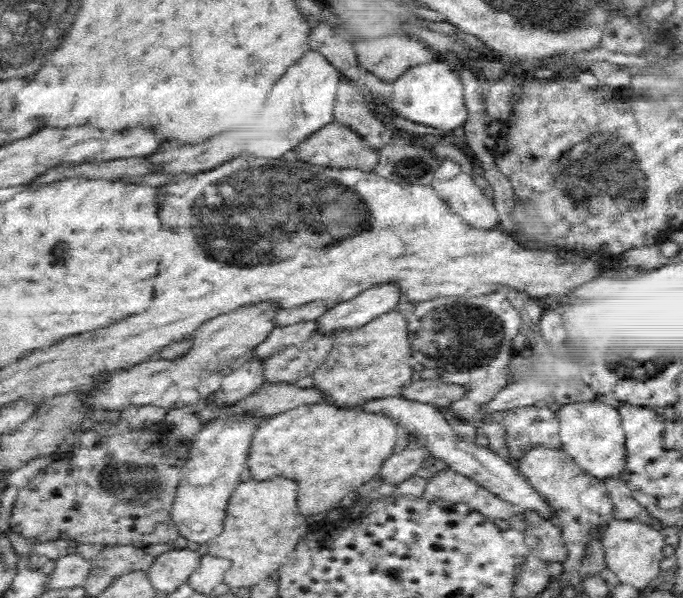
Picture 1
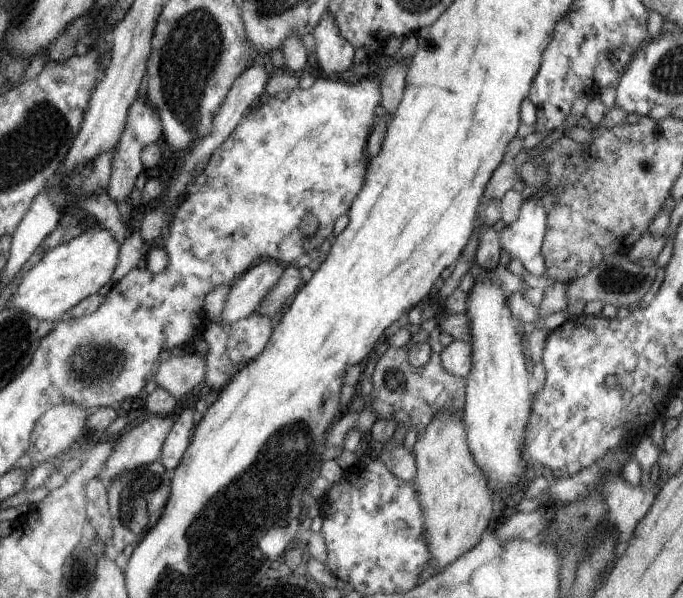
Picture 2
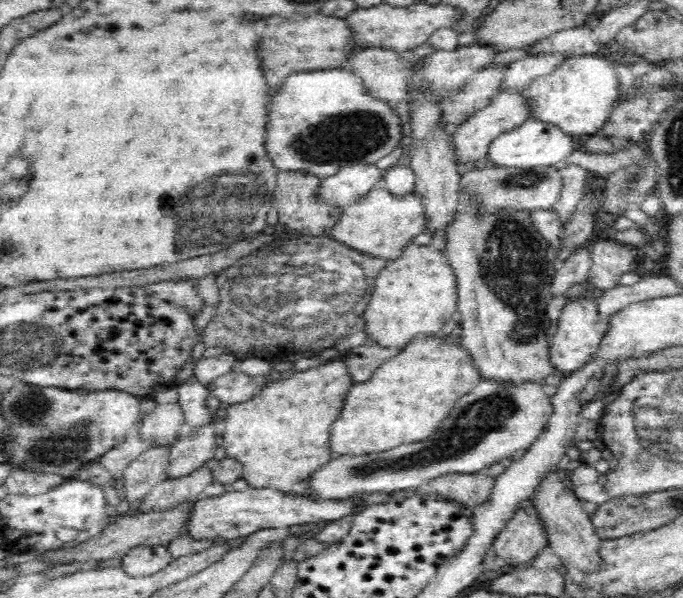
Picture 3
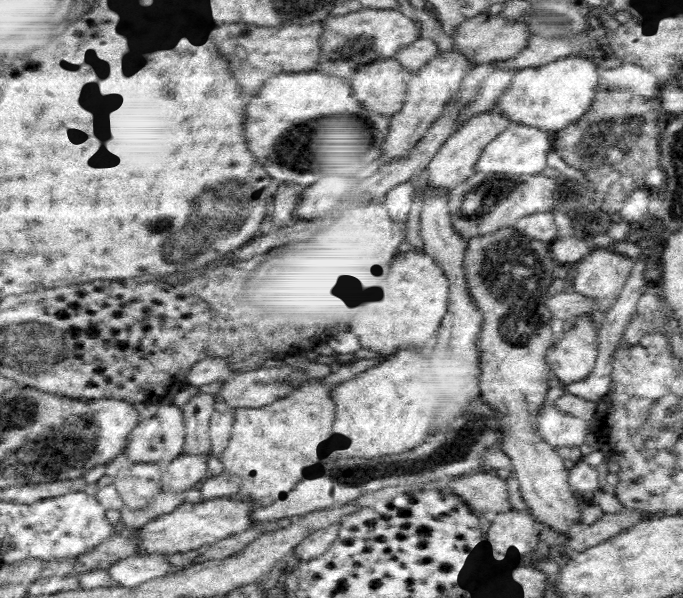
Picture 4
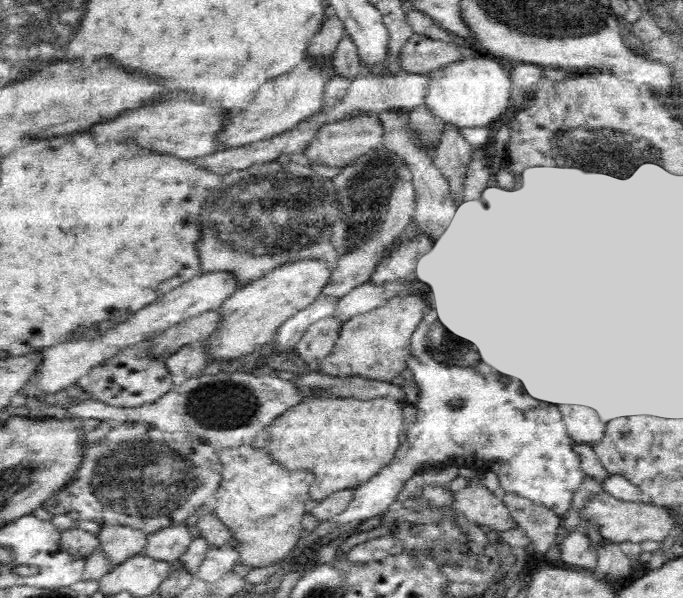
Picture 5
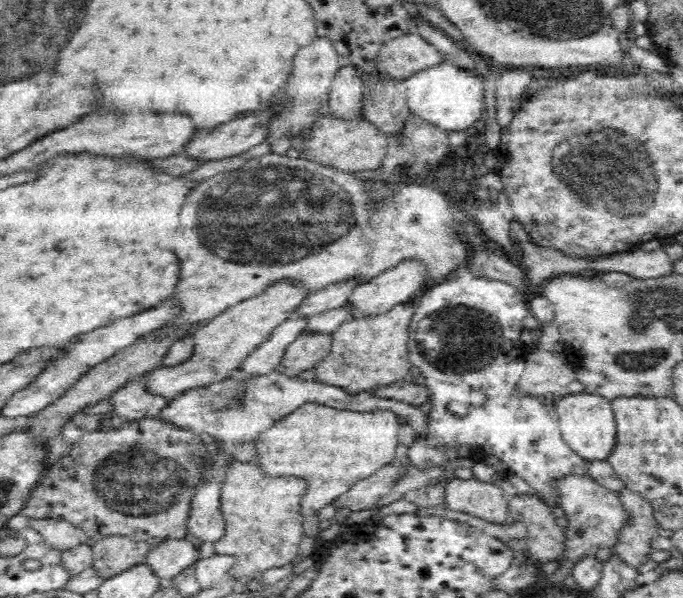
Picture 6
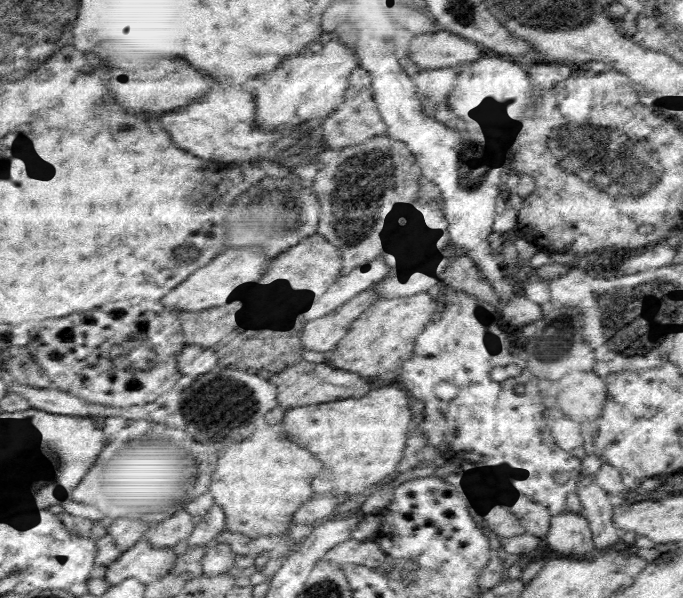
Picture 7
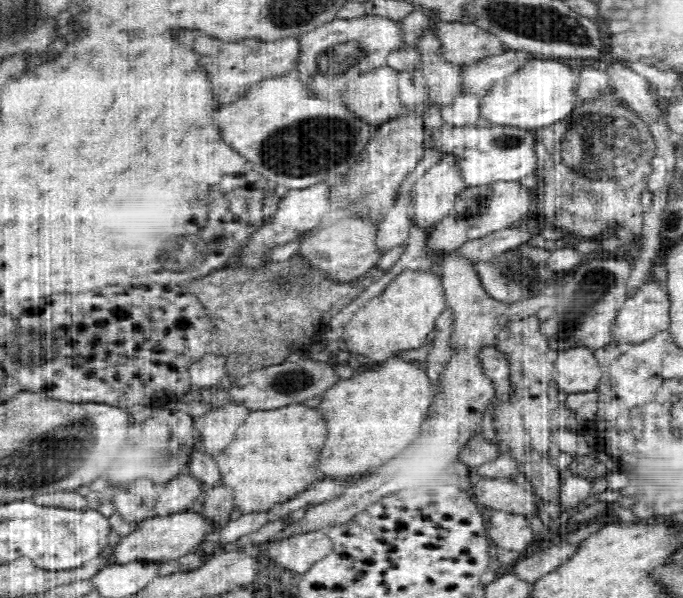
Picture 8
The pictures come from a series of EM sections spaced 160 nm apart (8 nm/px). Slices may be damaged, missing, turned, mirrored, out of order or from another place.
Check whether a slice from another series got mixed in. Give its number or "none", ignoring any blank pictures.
2

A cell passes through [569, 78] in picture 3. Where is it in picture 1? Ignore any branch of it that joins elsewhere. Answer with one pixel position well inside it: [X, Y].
[431, 94]

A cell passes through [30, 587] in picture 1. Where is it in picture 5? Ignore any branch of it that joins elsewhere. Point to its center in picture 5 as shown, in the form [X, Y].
[36, 543]

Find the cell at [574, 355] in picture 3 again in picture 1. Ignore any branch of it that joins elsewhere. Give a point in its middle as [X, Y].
[593, 434]

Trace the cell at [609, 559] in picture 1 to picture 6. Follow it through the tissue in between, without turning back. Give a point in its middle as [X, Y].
[634, 545]

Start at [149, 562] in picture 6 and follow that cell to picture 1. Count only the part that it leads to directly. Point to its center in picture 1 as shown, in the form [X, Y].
[172, 569]

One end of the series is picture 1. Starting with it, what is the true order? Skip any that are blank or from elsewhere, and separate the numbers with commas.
1, 6, 5, 7, 8, 4, 3

